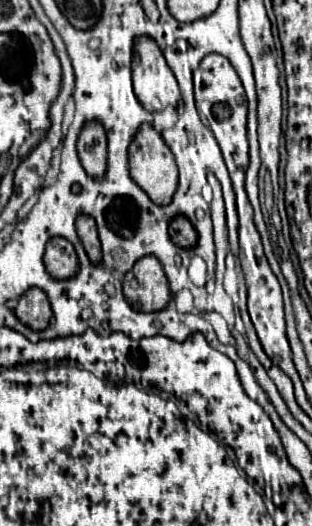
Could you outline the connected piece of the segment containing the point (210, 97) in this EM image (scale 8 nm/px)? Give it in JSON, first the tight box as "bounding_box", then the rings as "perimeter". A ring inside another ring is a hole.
{"bounding_box":[193,53,249,207],"perimeter":[[[211,53],[211,55],[207,55],[207,57],[199,63],[199,67],[194,70],[193,85],[196,107],[197,111],[199,111],[199,115],[201,115],[201,121],[213,131],[213,135],[215,135],[215,139],[217,139],[221,151],[223,151],[223,157],[225,157],[225,163],[227,163],[227,169],[229,169],[231,181],[233,181],[237,207],[237,197],[247,197],[247,191],[245,191],[245,171],[247,171],[247,165],[249,165],[249,143],[247,143],[247,101],[245,101],[245,91],[243,91],[241,79],[239,79],[239,75],[235,73],[233,65],[231,65],[223,55]]]}

